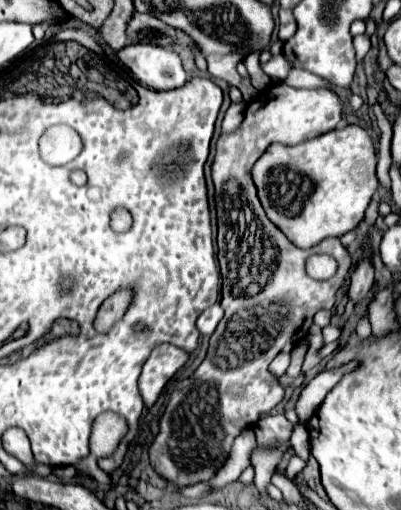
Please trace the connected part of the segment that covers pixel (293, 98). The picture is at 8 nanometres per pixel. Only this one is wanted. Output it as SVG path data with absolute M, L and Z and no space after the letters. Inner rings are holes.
M284 82L272 84L264 88L246 108L244 122L240 124L238 132L232 132L230 136L220 136L216 144L216 156L212 162L212 180L216 186L216 212L218 214L242 214L242 232L220 232L218 234L218 262L222 270L222 308L224 318L220 320L218 328L210 336L210 348L204 358L204 362L196 368L196 372L182 380L164 410L164 414L158 420L158 434L154 436L154 442L150 444L148 456L150 466L166 480L184 486L184 484L196 484L210 480L216 470L224 464L228 458L232 440L248 426L256 424L260 416L268 414L282 398L284 388L280 386L278 378L268 370L270 362L280 354L282 346L288 340L304 340L308 328L312 326L312 318L320 308L332 308L336 302L336 292L344 284L346 274L352 268L352 260L348 250L342 246L340 238L326 238L318 246L310 250L302 250L296 244L292 244L278 228L270 222L266 216L256 186L250 176L250 168L254 162L264 154L264 150L274 144L296 144L310 138L316 138L324 132L330 132L338 126L342 120L344 104L340 96L328 88L316 88L316 90L304 90L304 88L292 88ZM312 254L328 254L338 256L338 272L328 280L314 280L306 274L306 260Z

